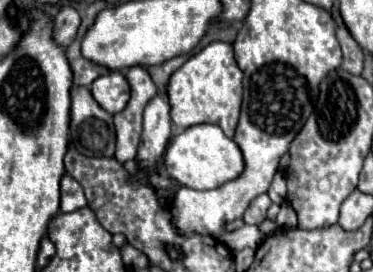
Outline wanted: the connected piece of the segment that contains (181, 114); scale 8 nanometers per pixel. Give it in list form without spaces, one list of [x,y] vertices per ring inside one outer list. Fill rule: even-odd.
[[[212,42],[198,54],[190,56],[182,68],[178,68],[168,82],[170,116],[174,126],[188,128],[194,124],[210,122],[218,124],[228,138],[234,136],[240,102],[242,102],[242,70],[234,60],[232,46],[226,42]]]

